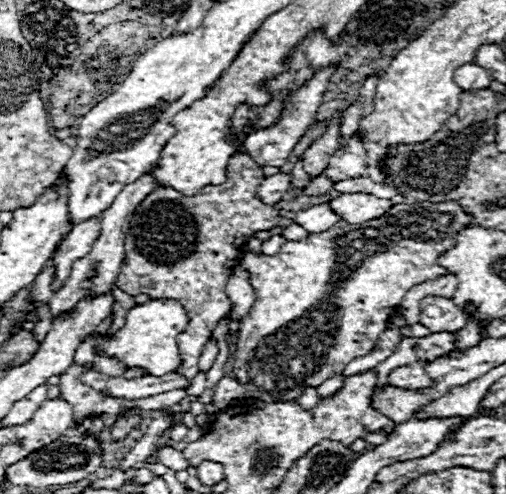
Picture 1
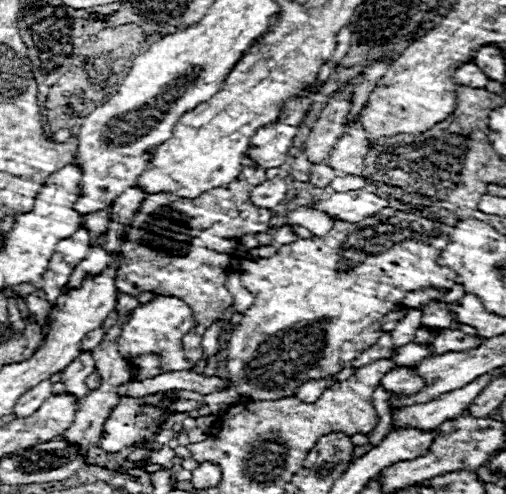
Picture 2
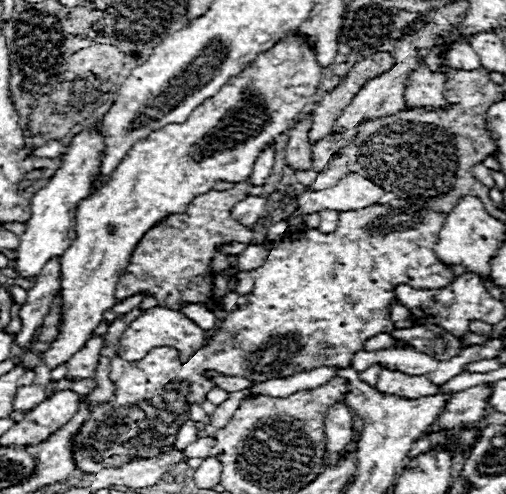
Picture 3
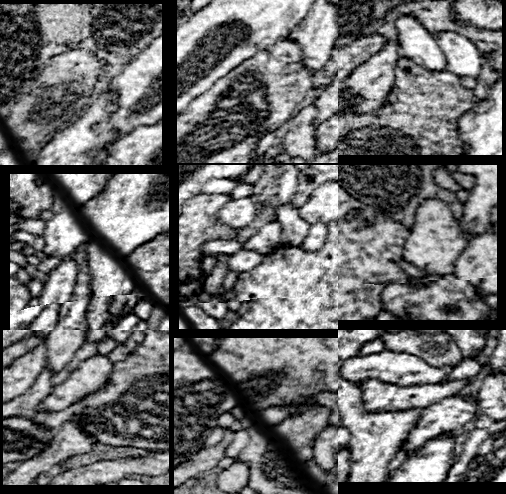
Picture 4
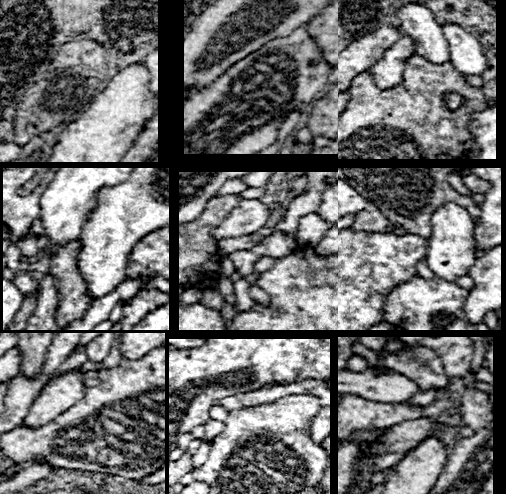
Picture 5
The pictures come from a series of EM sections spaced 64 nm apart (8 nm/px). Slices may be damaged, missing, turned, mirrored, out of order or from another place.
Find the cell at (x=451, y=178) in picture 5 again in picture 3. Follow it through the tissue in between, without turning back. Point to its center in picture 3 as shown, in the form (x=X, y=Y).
(x=483, y=174)

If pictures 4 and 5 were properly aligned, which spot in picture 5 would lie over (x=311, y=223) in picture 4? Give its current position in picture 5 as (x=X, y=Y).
(x=328, y=225)

